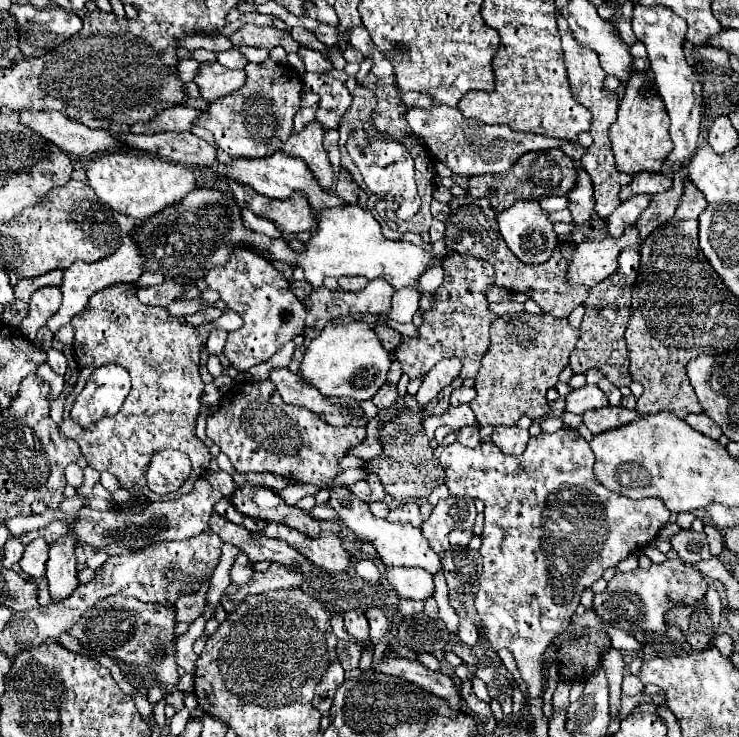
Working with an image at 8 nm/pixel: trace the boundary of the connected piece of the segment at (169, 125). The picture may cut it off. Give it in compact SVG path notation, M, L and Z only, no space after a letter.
M173 106L173 110L165 110L157 122L149 122L149 126L131 126L133 134L155 134L155 132L169 132L169 130L191 130L193 120L201 114L201 110L189 106Z

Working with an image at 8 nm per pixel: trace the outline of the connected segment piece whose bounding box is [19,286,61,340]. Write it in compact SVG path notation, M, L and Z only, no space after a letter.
M45 286L33 292L29 302L29 314L19 324L19 330L23 332L23 336L27 336L29 340L35 340L37 330L45 326L45 322L55 314L55 310L59 310L59 306L61 306L59 288Z

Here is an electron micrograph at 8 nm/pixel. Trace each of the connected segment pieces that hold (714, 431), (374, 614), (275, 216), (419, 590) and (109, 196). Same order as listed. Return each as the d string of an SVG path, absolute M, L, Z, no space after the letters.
M703 412L703 414L687 414L687 418L685 418L685 422L691 426L691 428L695 428L697 432L701 432L701 434L705 434L705 436L709 436L709 438L719 438L723 432L721 432L721 428Z
M369 608L365 612L369 626L371 626L371 642L379 642L383 638L383 634L387 632L387 618L379 608Z
M228 181L230 191L239 206L247 206L255 216L267 218L273 222L283 234L293 232L313 232L315 230L315 218L313 210L301 192L293 192L285 200L273 200L261 194L249 194L241 184L233 184Z
M387 568L383 576L401 598L427 600L433 596L433 576L421 568Z
M135 152L103 154L91 160L85 172L87 172L87 184L95 190L101 202L109 204L115 212L133 216L137 220L145 220L163 210L165 206L179 202L197 186L195 176L189 168L149 154L135 156Z

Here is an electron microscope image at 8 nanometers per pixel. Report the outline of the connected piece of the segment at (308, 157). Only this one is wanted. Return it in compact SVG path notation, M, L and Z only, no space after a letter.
M319 122L307 124L299 134L291 134L283 150L289 156L301 158L315 174L315 180L319 182L319 186L325 190L331 190L335 182L335 174L329 164L327 152L323 148L323 128Z

